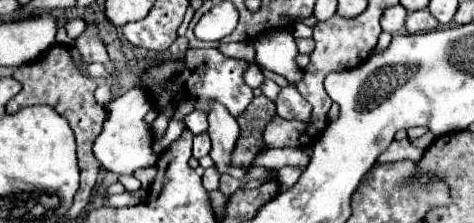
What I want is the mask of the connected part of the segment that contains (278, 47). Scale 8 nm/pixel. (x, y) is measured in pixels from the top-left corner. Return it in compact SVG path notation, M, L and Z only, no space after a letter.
M273 29L255 39L255 63L283 75L289 83L297 83L303 71L295 65L295 37L287 29Z

